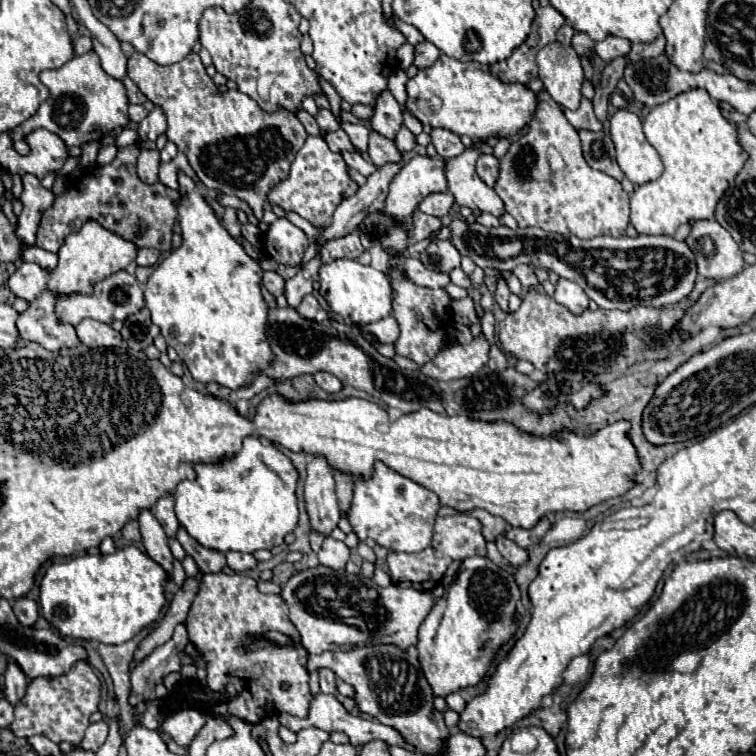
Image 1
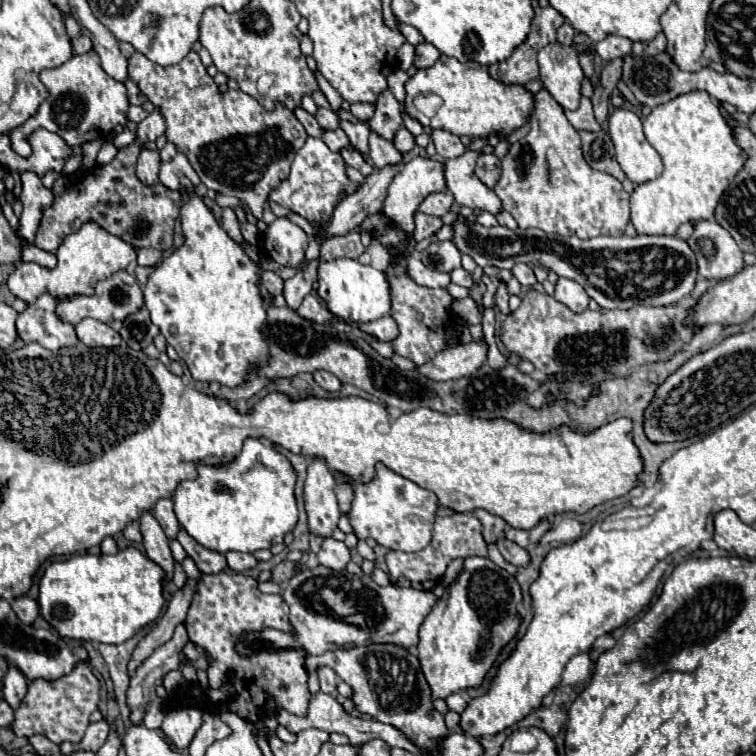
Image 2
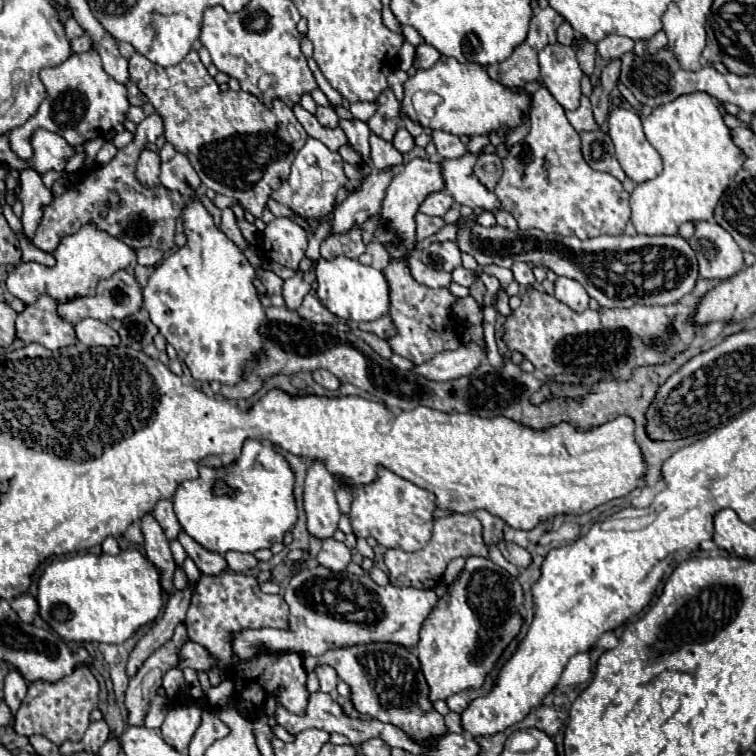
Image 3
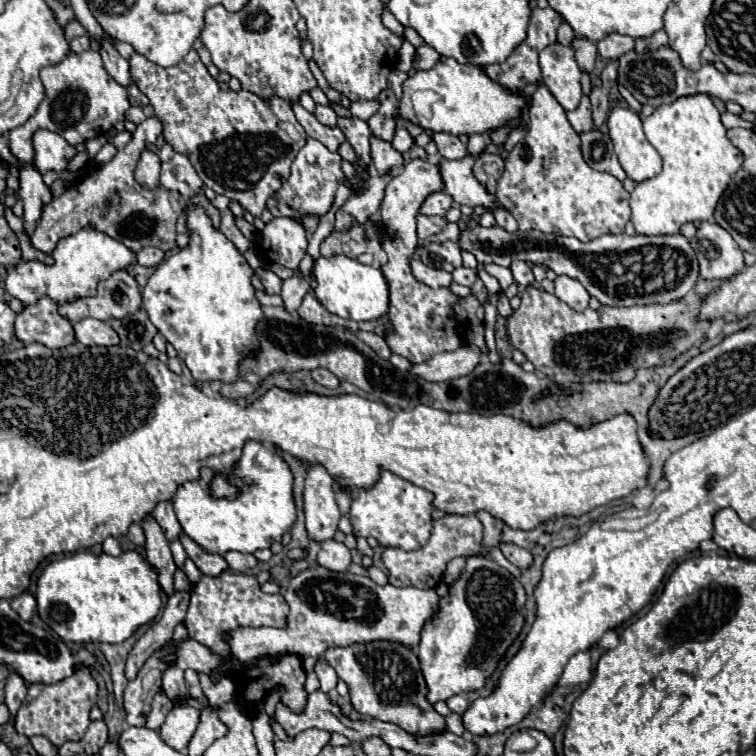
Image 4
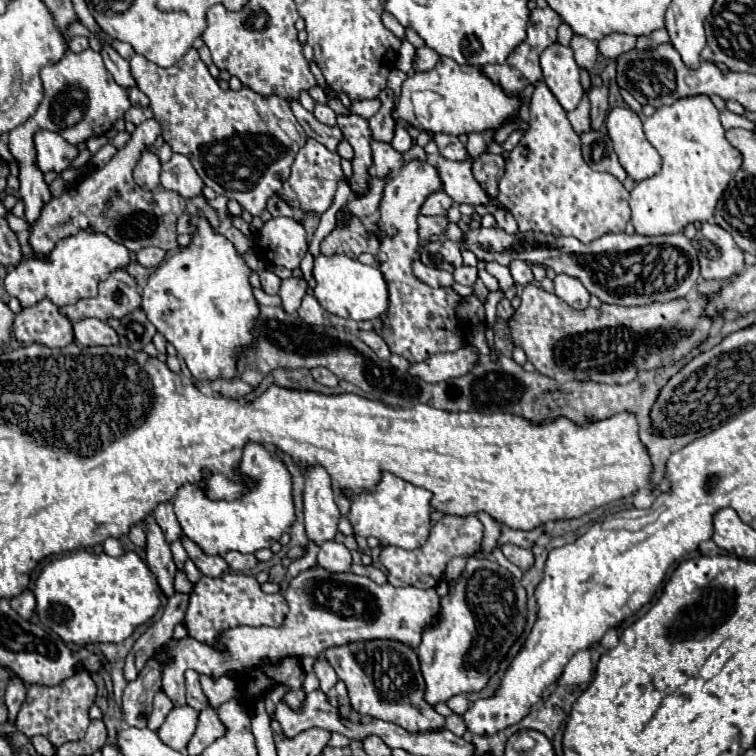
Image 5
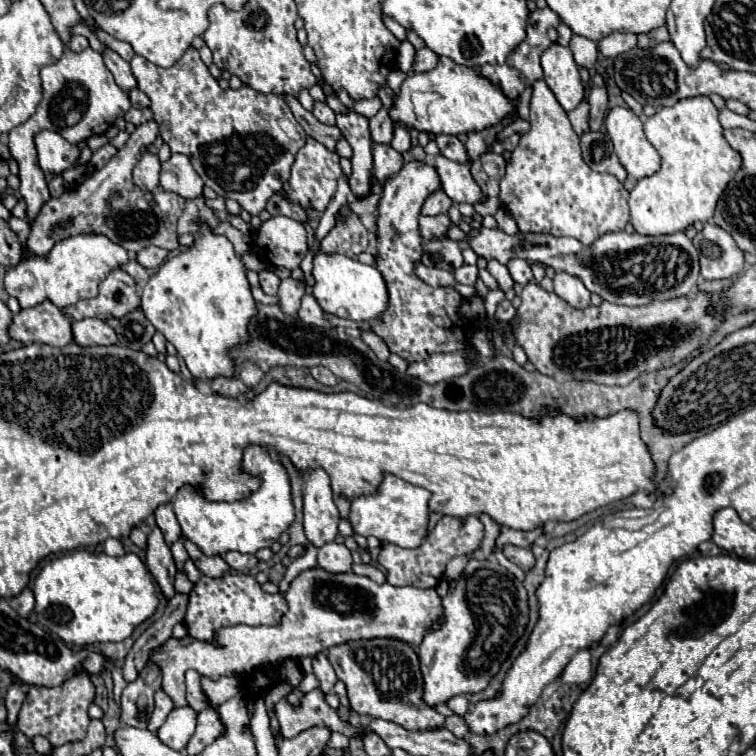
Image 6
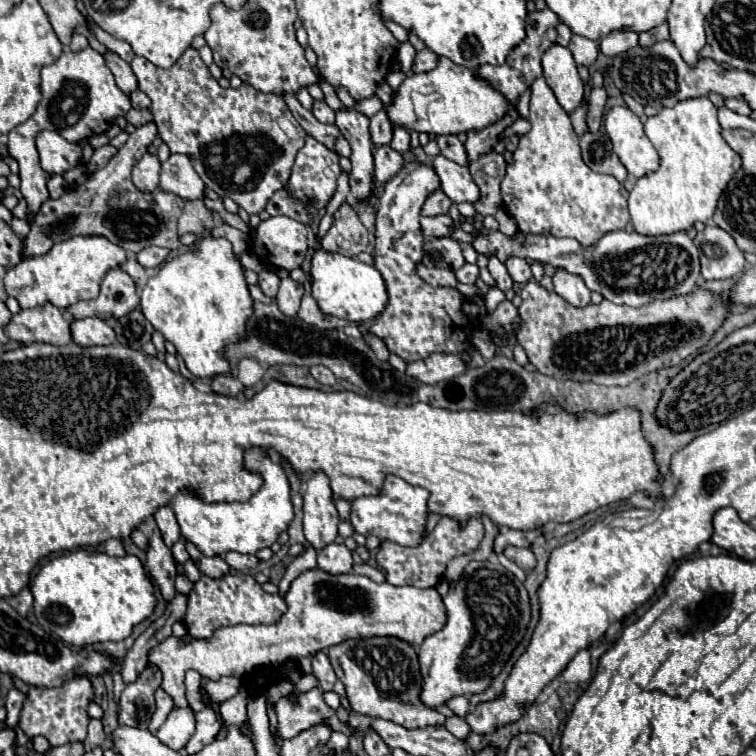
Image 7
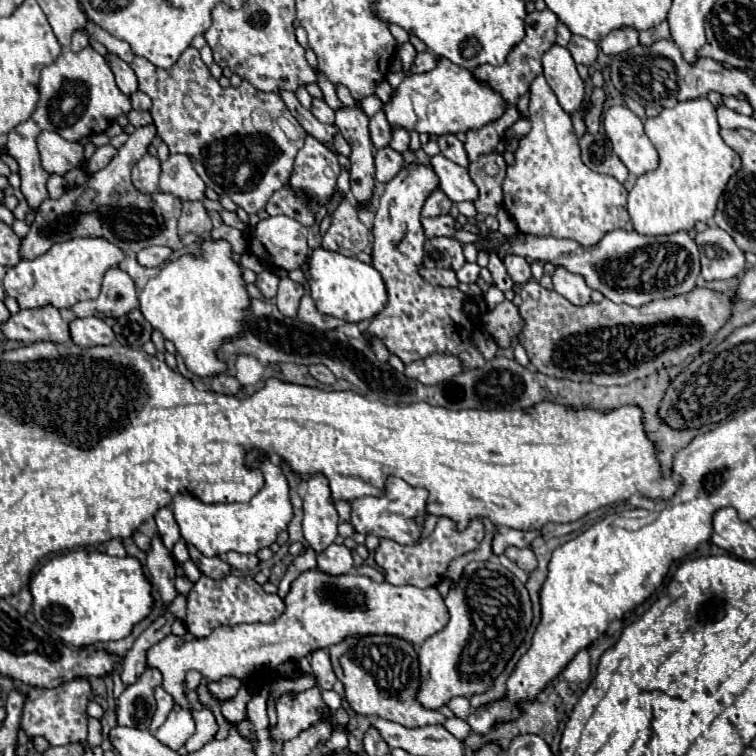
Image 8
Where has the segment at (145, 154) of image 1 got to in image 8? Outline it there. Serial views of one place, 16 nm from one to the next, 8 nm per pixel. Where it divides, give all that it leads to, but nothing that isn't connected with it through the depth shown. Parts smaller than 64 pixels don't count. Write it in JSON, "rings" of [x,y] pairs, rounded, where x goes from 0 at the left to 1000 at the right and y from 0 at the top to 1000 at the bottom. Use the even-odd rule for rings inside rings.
{"rings":[[[190,204],[188,212],[175,222],[175,241],[185,254],[204,254],[212,235],[212,212],[201,204]]]}

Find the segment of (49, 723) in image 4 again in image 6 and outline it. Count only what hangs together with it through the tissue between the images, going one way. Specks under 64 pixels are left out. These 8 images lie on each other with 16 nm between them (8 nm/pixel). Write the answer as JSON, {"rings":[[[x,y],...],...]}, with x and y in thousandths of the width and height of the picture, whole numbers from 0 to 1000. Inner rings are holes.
{"rings":[[[103,889],[101,894],[90,897],[79,907],[61,910],[61,907],[40,907],[34,926],[26,937],[21,963],[32,968],[37,976],[45,974],[61,974],[69,987],[82,987],[87,981],[101,981],[114,974],[114,963],[119,958],[116,937],[124,929],[127,910],[119,899],[116,889]]]}

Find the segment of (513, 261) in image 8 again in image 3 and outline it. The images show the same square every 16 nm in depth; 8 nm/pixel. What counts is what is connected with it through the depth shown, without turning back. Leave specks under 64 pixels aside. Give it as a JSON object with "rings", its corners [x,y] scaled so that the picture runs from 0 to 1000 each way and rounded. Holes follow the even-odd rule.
{"rings":[[[683,347],[683,349],[677,352],[677,362],[680,362],[680,368],[688,373],[688,378],[690,378],[693,384],[709,376],[709,368],[706,368],[706,362],[704,362],[704,354],[701,354],[698,349],[693,349],[693,347]]]}

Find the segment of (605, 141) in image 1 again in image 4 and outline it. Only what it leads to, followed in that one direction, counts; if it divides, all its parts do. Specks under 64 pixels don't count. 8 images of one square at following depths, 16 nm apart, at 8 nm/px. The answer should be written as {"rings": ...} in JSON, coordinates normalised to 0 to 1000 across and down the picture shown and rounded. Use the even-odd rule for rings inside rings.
{"rings":[[[786,172],[786,175],[770,175],[767,183],[770,183],[770,204],[780,222],[791,228],[804,228],[815,233],[820,241],[828,235],[828,228],[820,222],[820,214],[815,212],[812,193],[804,177]]]}

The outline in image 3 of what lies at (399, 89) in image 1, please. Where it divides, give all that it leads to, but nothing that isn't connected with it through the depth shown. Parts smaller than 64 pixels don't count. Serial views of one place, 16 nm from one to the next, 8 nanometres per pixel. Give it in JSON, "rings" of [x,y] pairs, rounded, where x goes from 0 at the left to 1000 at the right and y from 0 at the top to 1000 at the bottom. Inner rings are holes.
{"rings":[[[521,93],[513,101],[513,116],[521,122],[521,127],[526,132],[534,130],[534,108],[537,108],[537,95],[532,95],[532,93]]]}

